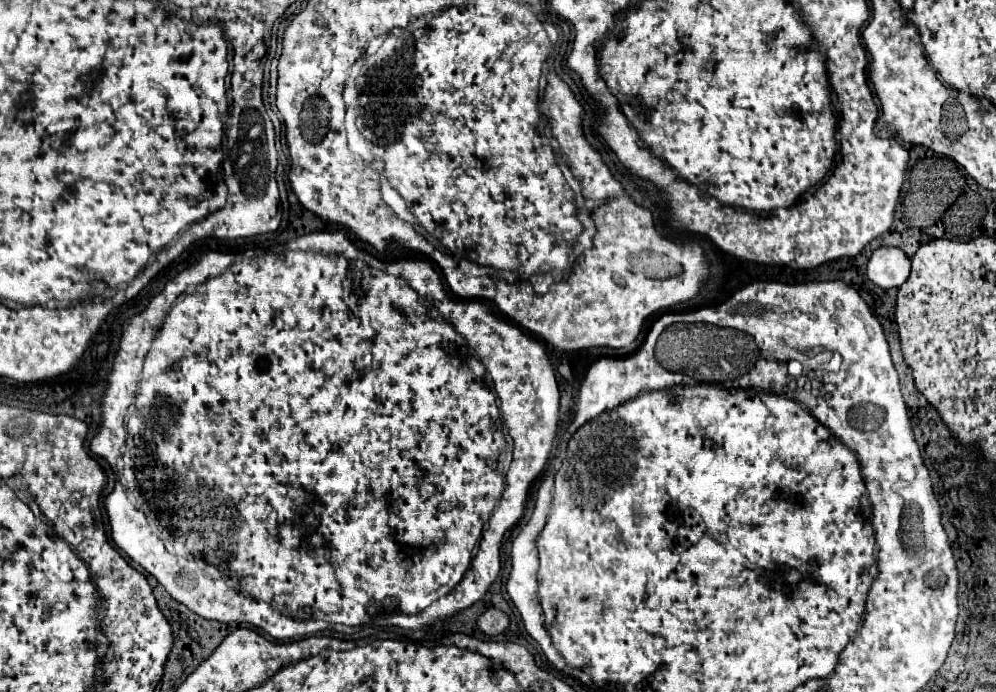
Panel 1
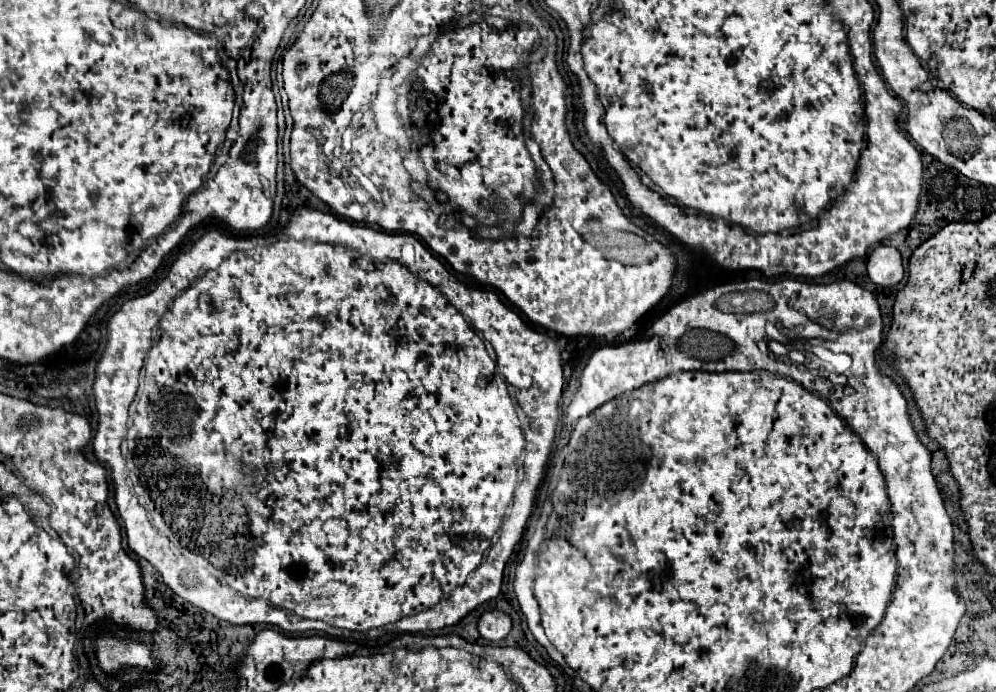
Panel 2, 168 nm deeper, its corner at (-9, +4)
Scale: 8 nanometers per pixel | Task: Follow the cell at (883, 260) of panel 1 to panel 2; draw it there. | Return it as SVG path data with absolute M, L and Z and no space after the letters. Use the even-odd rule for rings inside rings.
M878 245L870 255L868 255L868 277L874 285L890 287L902 281L904 277L904 267L902 267L902 257L898 249L890 245Z

